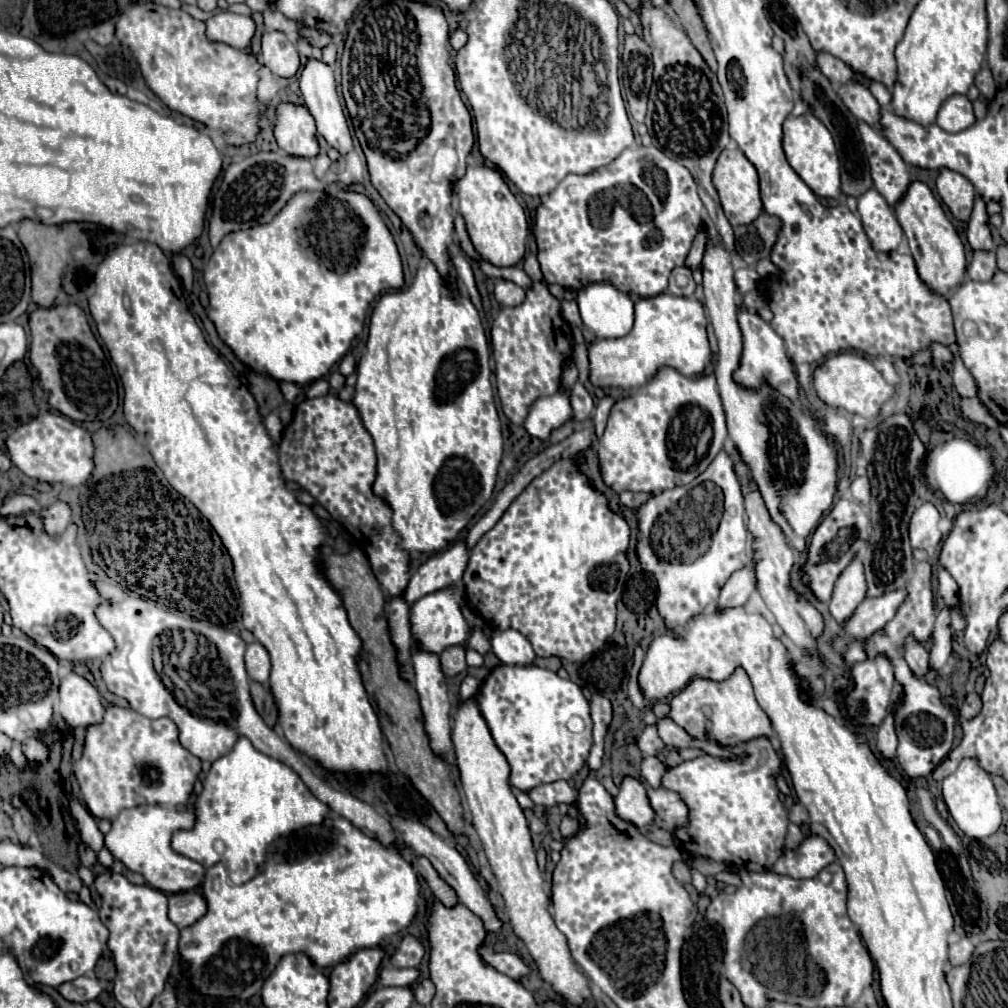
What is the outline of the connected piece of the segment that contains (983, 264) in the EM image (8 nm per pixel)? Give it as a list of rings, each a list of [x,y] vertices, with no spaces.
[[[977,251],[967,269],[967,275],[973,281],[989,281],[995,275],[995,271],[997,271],[995,253],[993,251]]]

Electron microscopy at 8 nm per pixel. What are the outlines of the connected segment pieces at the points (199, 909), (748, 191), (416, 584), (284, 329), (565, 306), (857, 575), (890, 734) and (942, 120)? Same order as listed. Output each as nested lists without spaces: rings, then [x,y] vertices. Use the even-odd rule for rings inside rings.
[[[195,891],[169,895],[169,919],[179,927],[189,927],[207,913],[205,899]]]
[[[739,149],[721,151],[713,171],[713,185],[719,193],[723,213],[733,227],[755,221],[761,215],[763,209],[761,209],[761,197],[759,197],[759,185],[757,185],[757,171],[753,169],[753,163]]]
[[[465,541],[455,543],[453,547],[449,547],[447,551],[429,557],[409,579],[405,591],[403,591],[403,599],[413,605],[417,599],[421,599],[423,595],[435,593],[439,589],[447,589],[447,587],[457,587],[463,591],[463,571],[465,565],[469,561],[469,551],[465,547]]]
[[[327,187],[323,191],[295,193],[287,201],[287,205],[277,213],[277,217],[273,217],[273,221],[269,221],[265,225],[255,225],[255,227],[245,229],[245,231],[225,235],[223,241],[219,243],[219,247],[213,251],[211,259],[207,261],[205,271],[203,271],[203,279],[205,279],[205,285],[207,285],[207,293],[209,293],[209,319],[215,323],[215,329],[217,329],[219,337],[225,341],[225,345],[229,345],[233,349],[237,359],[257,373],[269,375],[277,381],[289,381],[289,383],[301,383],[301,385],[303,383],[313,383],[313,381],[321,379],[323,375],[327,375],[329,369],[337,361],[341,361],[341,357],[347,353],[353,337],[363,331],[365,315],[367,315],[367,309],[369,309],[371,301],[377,299],[389,287],[391,289],[401,289],[403,283],[405,283],[397,245],[395,245],[387,225],[383,223],[379,211],[375,209],[375,205],[361,193],[345,191],[345,189],[331,189],[331,187]]]
[[[561,301],[561,309],[559,309],[559,313],[561,313],[561,317],[563,317],[571,327],[581,327],[581,325],[583,325],[575,301]]]
[[[853,557],[853,561],[847,565],[847,569],[841,571],[839,579],[835,581],[833,595],[829,601],[829,611],[831,615],[843,623],[853,615],[857,605],[865,599],[867,583],[863,577],[863,565],[859,557]]]
[[[887,713],[885,721],[877,727],[875,741],[877,741],[879,753],[881,753],[885,759],[893,759],[893,757],[895,757],[897,735],[895,735],[895,723],[893,723],[893,715],[891,715],[891,713]]]
[[[953,95],[949,97],[939,113],[937,113],[937,125],[949,133],[963,131],[975,123],[971,101],[965,95]]]

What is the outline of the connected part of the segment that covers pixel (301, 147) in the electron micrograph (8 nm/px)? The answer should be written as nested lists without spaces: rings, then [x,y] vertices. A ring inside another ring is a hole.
[[[279,103],[277,105],[277,125],[275,125],[277,145],[289,155],[315,157],[319,153],[319,143],[315,137],[315,121],[305,105]]]

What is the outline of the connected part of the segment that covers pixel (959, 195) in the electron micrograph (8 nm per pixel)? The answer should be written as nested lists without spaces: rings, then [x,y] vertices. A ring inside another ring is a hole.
[[[941,169],[937,177],[937,193],[957,219],[967,221],[971,217],[971,209],[975,203],[975,187],[967,177],[951,169]]]

